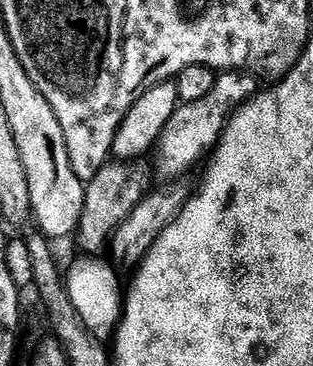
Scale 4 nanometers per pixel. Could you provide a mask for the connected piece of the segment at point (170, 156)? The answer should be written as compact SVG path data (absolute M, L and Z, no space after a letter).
M235 70L220 73L209 96L178 106L157 143L157 150L161 152L163 158L155 164L155 174L158 179L160 177L167 181L165 182L167 184L174 183L171 181L193 167L199 160L199 153L205 153L207 148L212 149L218 143L236 110L258 93L259 87L253 79L239 75L241 74Z

